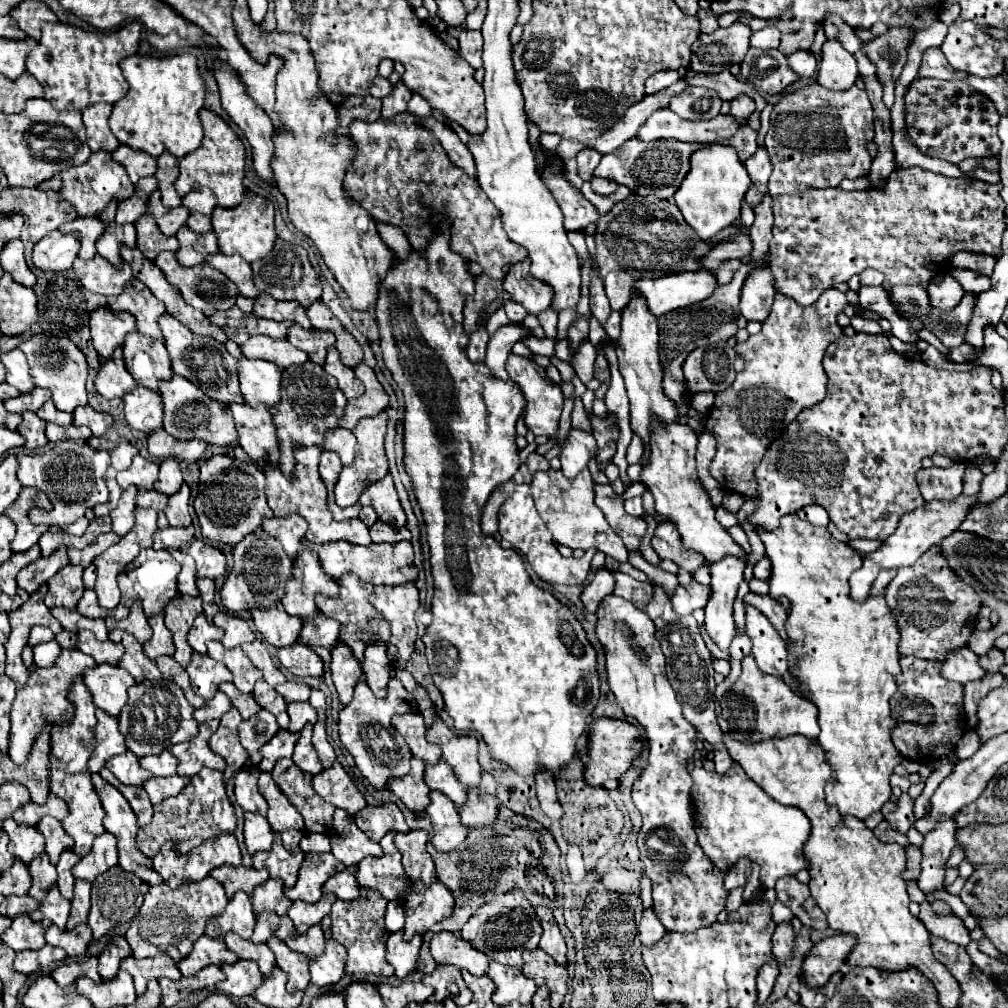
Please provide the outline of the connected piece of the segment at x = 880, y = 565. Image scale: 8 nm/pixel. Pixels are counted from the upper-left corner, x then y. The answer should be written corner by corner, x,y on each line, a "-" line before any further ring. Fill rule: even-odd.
958,496
956,500
932,500
932,502
926,502
922,508
916,508
914,512
902,516
896,532
892,536
888,536
876,552
866,554
862,568
852,574
850,596
856,600
860,598
860,602
864,602
866,596
870,594
870,588
880,570
898,570
902,566
912,566
932,544
940,544
940,540
944,536
952,534
964,520
964,516
968,514
968,508
972,508
976,502
978,502
978,496
974,496
974,498

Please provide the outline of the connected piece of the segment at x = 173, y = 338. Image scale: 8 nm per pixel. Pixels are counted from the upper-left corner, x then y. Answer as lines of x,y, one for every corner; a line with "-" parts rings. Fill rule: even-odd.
170,314
160,316
158,322
160,322
162,334
166,338
166,348
170,352
174,374
180,374
180,376
196,382
208,396
212,396
214,400
220,400
226,406
232,402
244,404
244,398
240,396
238,376
236,376
236,364
238,362
228,354
228,350
224,348
222,342
218,342
210,336
194,336
184,324
180,324

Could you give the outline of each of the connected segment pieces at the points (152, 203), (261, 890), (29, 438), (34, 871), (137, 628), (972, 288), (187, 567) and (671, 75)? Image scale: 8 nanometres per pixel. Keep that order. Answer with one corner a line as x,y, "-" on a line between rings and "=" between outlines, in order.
152,192
152,196
148,196
148,214
154,216
156,224
160,226
162,234
172,236
178,232
180,226
186,224
188,218
188,208
178,206
178,208
164,208
162,200
160,200
160,192
=
268,880
266,884
258,886
256,892
252,894
252,904
254,904
254,914
260,916
264,912
274,912
278,916
286,916
288,908
292,902
284,896
282,880
=
22,412
22,418
24,418
24,420
22,420
22,424
18,426
18,432
20,432
20,436
24,436
24,440
26,440
24,446
26,446
30,452
46,446
46,444
48,444
46,436
44,436
46,422
40,420
34,412
=
42,854
36,860
32,860
28,870
32,874
32,886
28,890
28,896
40,904
48,890
56,884
56,868
50,864
48,856
=
132,604
130,614
128,614
128,618
124,618
124,620
108,618
108,620
106,620
106,628
108,628
108,632
120,628
120,630
136,636
136,640
138,640
142,646
150,640
150,624
148,624
148,620
146,620
140,604
=
954,268
952,274
954,274
954,278
960,282
960,286
962,286
966,292
970,292
970,294
980,294
980,292
988,290
990,284
992,284
992,278
990,278
990,276
984,276
984,274
978,274
978,272
=
174,552
174,558
182,564
182,572
178,574
178,590
180,594
188,596
200,596
200,590
196,586
196,566
194,560
182,552
=
666,70
666,72
656,72
654,76
650,76
646,80
646,92
658,92
662,88
668,88
670,84
674,84
678,80
678,72
674,70

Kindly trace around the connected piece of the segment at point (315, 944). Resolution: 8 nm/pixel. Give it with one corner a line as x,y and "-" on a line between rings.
314,924
306,934
298,936
298,938
292,938
292,940
286,940
288,948
292,948
294,952
300,952
304,956
308,956
310,960
316,958
316,956
322,956
324,952
324,934
322,934
322,926
320,924

